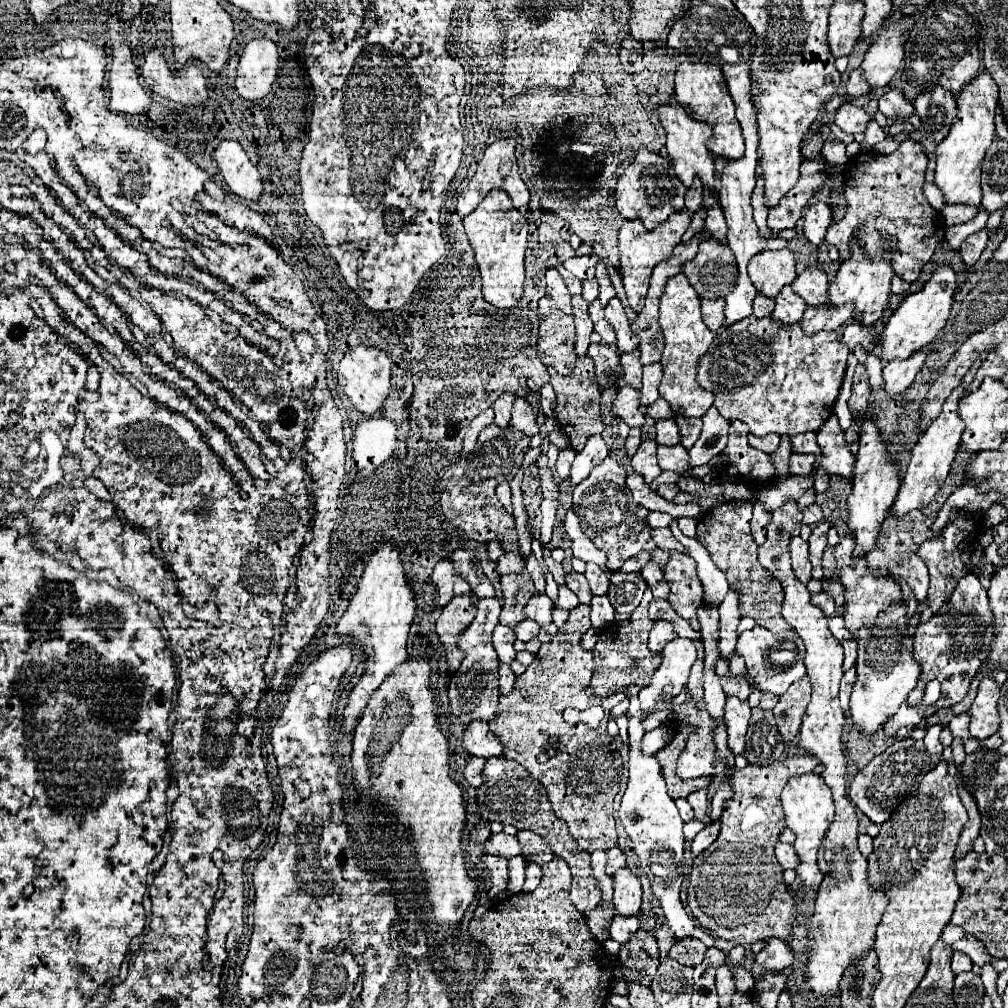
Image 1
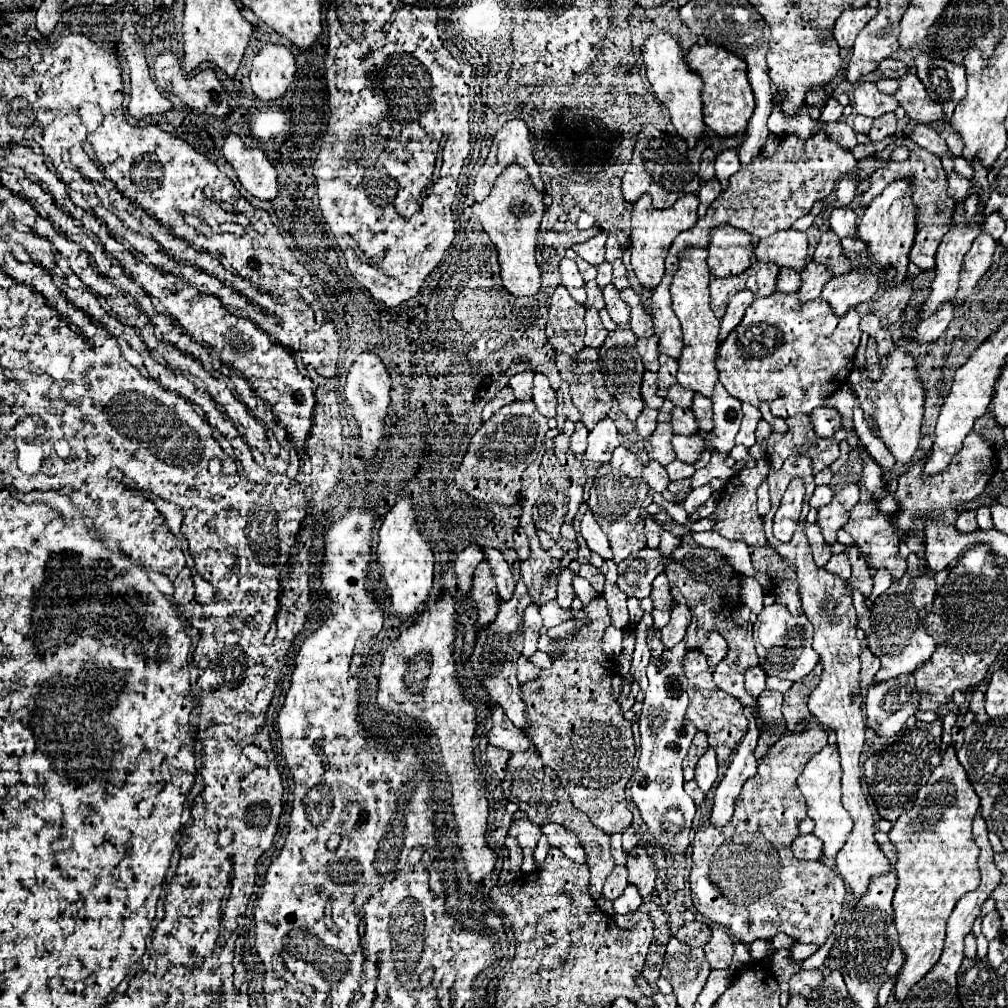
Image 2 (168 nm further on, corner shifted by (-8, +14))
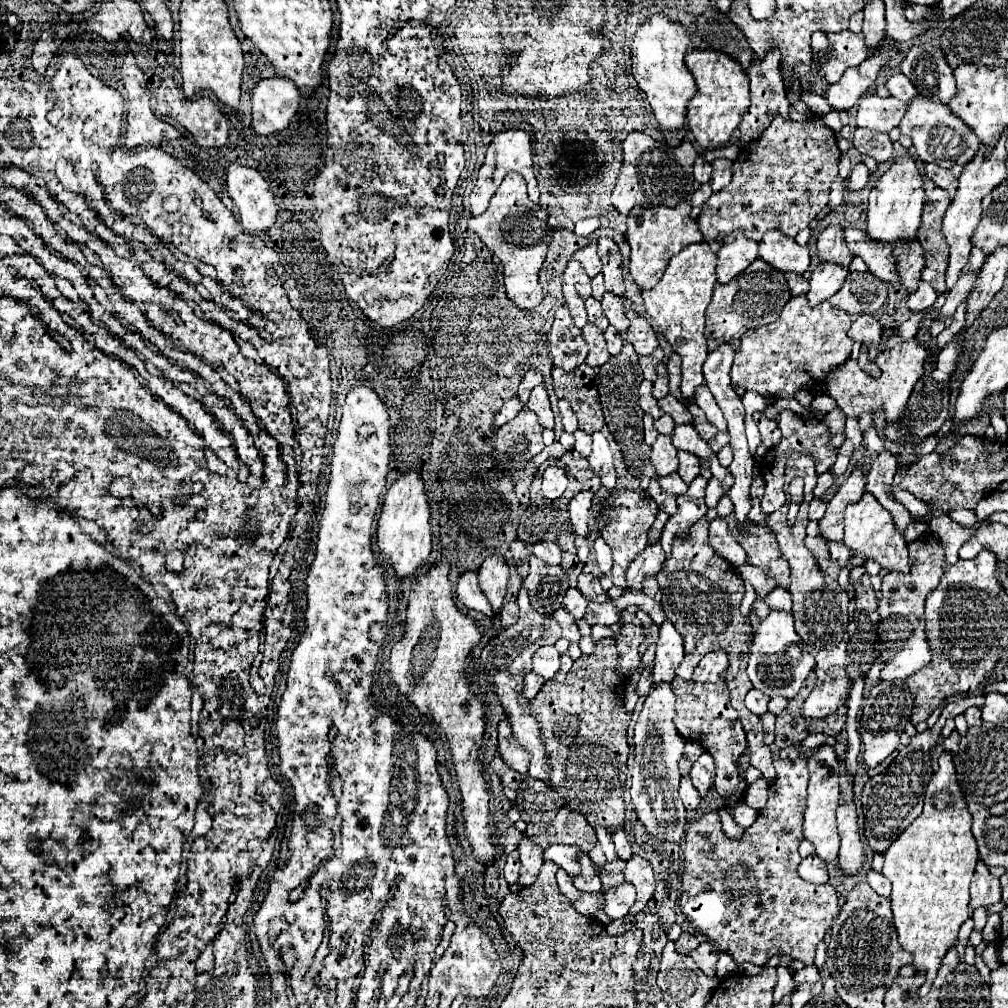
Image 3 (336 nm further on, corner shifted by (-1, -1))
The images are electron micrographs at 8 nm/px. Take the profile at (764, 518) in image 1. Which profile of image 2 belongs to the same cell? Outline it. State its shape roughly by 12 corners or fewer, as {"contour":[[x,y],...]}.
{"contour":[[768,483],[758,487],[758,511],[766,515],[770,509]]}

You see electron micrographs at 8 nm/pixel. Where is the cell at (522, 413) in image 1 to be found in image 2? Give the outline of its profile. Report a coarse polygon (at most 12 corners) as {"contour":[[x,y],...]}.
{"contour":[[542,373],[534,377],[532,401],[544,417],[556,417],[556,393]]}

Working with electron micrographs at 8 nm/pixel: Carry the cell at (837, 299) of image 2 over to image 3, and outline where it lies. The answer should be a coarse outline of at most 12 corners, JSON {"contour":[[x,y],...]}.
{"contour":[[851,272],[829,300],[851,316],[873,314],[887,286],[871,272]]}

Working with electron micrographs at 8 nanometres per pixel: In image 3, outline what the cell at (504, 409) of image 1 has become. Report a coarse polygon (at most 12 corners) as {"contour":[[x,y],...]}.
{"contour":[[529,370],[517,390],[525,404],[531,390],[543,382],[541,372]]}

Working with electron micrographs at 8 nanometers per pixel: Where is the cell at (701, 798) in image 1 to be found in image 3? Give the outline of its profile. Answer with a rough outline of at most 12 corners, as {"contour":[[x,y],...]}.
{"contour":[[697,758],[689,776],[699,796],[705,796],[715,778],[713,758]]}

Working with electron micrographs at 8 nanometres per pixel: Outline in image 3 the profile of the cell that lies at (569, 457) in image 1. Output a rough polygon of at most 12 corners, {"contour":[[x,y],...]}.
{"contour":[[577,430],[575,450],[587,458],[591,452],[591,436]]}

